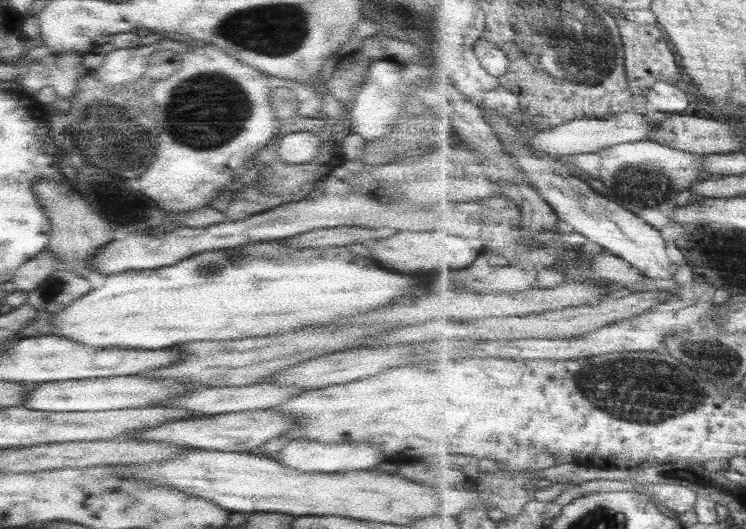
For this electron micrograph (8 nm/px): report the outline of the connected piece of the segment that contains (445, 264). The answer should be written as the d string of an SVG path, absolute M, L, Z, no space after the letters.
M398 232L386 240L378 240L376 246L368 250L370 255L388 270L398 270L404 274L428 272L428 270L460 270L472 266L478 260L478 252L470 246L468 240L452 234L434 234L434 232Z

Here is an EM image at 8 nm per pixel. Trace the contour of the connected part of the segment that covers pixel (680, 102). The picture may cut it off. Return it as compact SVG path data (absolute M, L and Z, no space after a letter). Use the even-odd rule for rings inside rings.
M659 82L651 90L648 99L654 111L672 112L673 115L677 115L690 108L690 91L681 90L669 82Z

